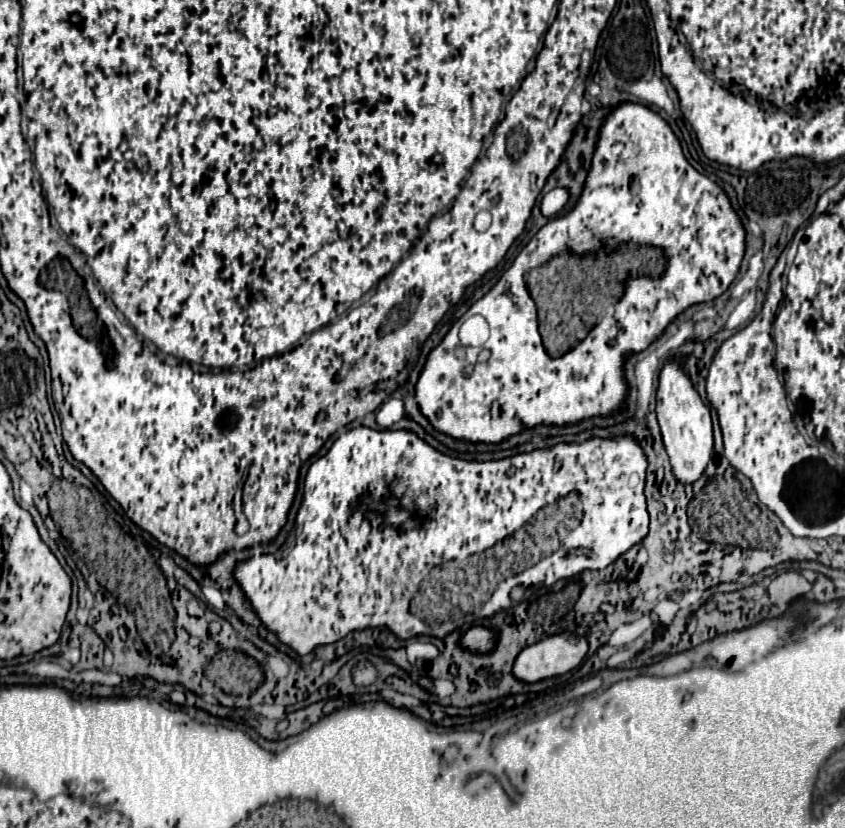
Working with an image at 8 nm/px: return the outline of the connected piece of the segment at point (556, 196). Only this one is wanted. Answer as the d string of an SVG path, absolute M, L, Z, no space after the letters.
M553 188L541 200L541 214L547 218L555 216L567 204L567 200L569 200L569 192L565 188Z

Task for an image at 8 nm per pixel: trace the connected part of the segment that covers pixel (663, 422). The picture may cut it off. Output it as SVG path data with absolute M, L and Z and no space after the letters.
M671 360L663 366L659 376L659 390L657 390L657 420L663 434L663 444L673 466L673 474L679 482L695 482L713 450L713 428L711 428L711 414L709 408L703 404L699 394L695 392L691 380L685 376L679 362Z

